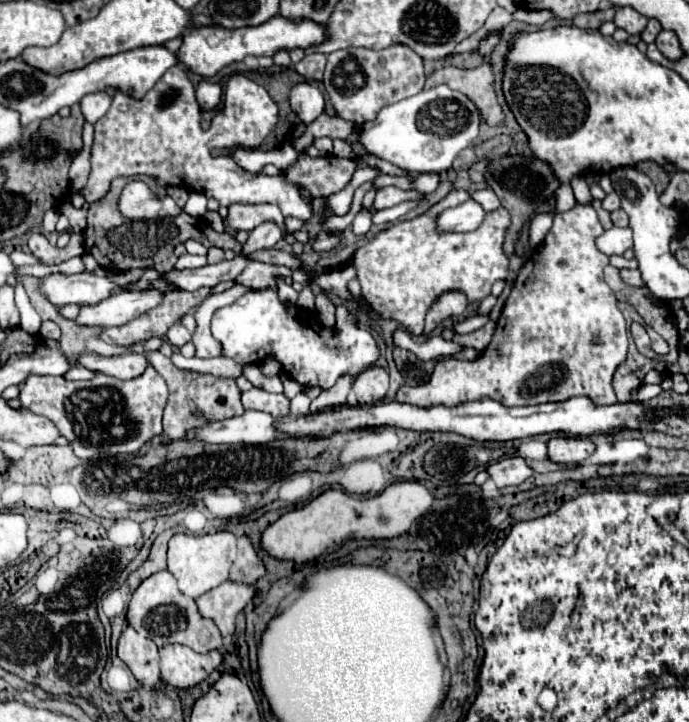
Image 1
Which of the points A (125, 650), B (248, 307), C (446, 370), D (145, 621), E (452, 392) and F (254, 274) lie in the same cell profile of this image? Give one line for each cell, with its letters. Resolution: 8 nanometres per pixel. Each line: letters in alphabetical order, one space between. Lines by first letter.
A
B
C E
D
F

